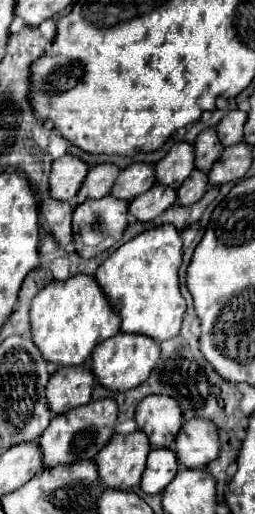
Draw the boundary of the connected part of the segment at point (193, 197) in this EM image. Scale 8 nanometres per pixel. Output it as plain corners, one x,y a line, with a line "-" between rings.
194,169
190,173
190,177
176,191
178,205
188,207
188,205
196,203
206,193
206,185
208,185
208,175
202,173
202,171
198,171
198,169

